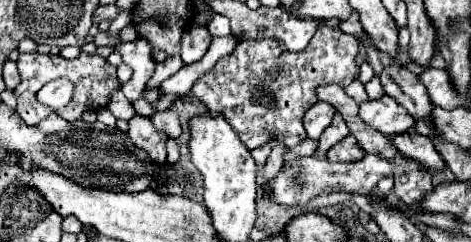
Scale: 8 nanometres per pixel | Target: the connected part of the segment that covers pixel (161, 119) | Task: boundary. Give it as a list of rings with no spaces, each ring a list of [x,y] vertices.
[[[165,109],[165,111],[155,111],[151,115],[151,123],[157,131],[165,133],[171,139],[177,139],[181,135],[181,125],[179,125],[179,117],[173,109]]]

